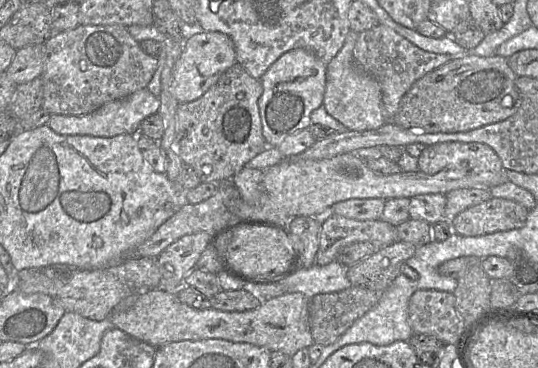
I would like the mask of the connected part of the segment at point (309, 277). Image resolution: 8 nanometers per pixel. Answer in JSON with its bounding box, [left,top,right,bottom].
[281,260,351,299]

